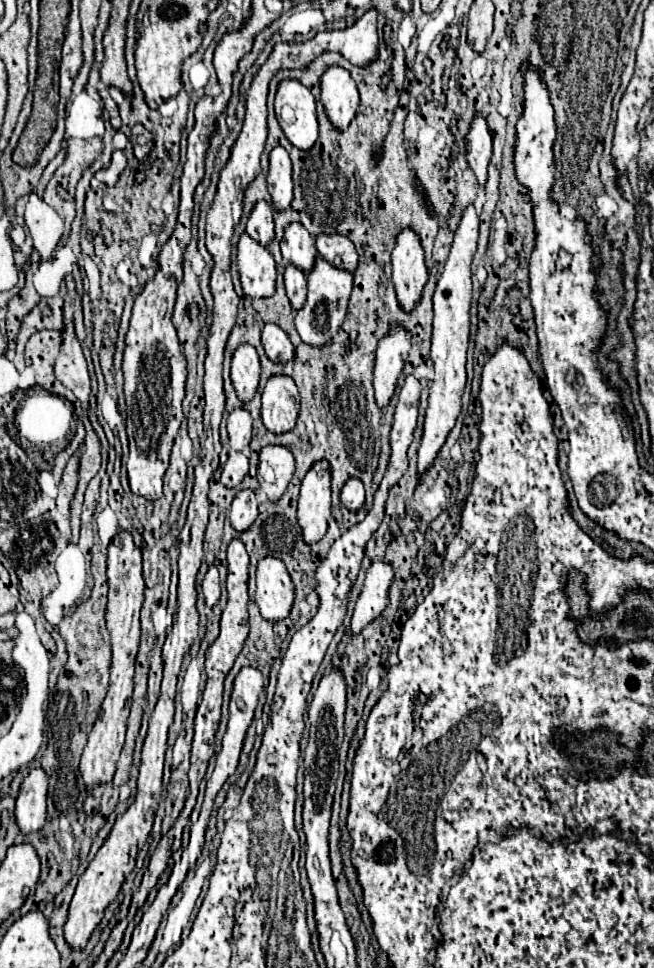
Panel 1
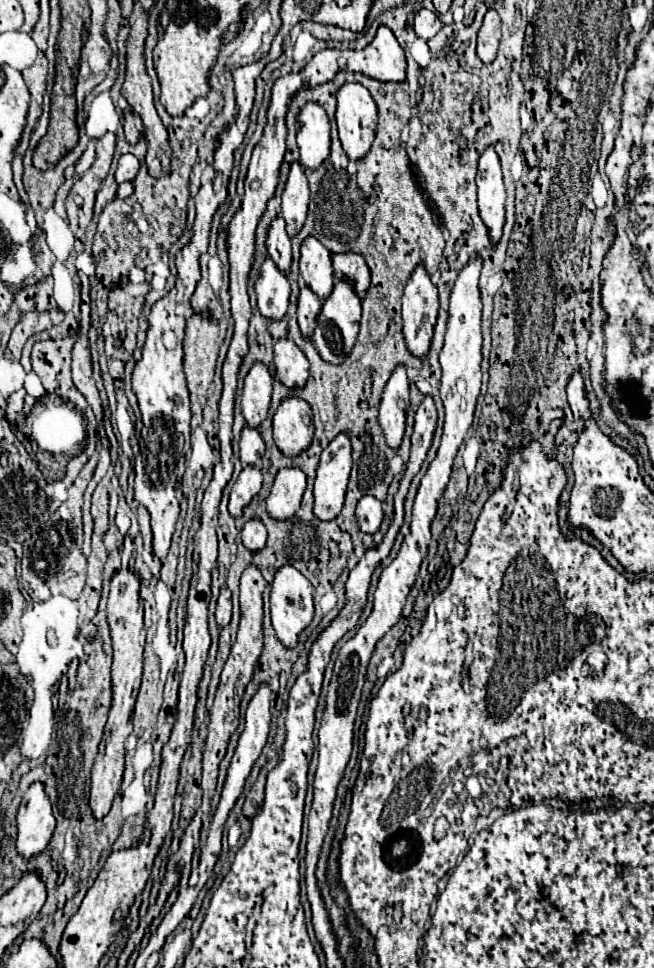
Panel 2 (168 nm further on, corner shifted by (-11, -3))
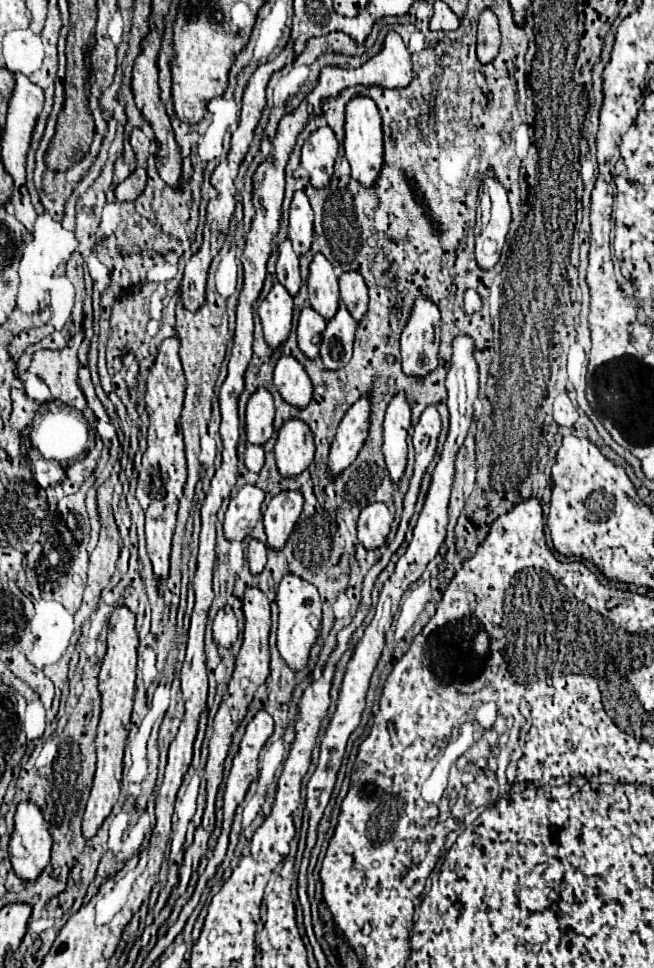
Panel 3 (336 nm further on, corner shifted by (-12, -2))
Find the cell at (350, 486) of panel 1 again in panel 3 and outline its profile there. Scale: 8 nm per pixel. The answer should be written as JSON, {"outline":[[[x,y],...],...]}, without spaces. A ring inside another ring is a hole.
{"outline":[[[370,503],[362,509],[358,519],[358,539],[366,549],[380,547],[386,541],[386,535],[390,531],[392,513],[384,503]]]}

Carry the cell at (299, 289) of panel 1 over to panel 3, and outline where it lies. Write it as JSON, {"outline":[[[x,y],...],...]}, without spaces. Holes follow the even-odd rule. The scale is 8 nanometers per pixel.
{"outline":[[[304,307],[300,313],[300,319],[298,319],[298,347],[302,349],[302,353],[306,357],[310,357],[310,359],[318,357],[324,329],[326,329],[324,317],[318,311],[314,311],[312,307]]]}

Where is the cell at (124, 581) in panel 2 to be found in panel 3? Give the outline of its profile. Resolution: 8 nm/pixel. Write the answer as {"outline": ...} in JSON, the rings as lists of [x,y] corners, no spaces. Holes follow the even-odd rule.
{"outline":[[[118,605],[112,611],[110,625],[108,625],[108,651],[102,663],[102,671],[98,675],[98,689],[102,695],[102,715],[98,725],[96,737],[96,775],[92,783],[92,793],[86,803],[84,821],[82,821],[82,835],[94,837],[102,821],[110,815],[114,803],[120,795],[120,777],[122,777],[122,751],[130,731],[130,713],[134,703],[134,681],[136,681],[136,649],[138,649],[138,631],[136,631],[136,617],[126,609],[126,605]]]}

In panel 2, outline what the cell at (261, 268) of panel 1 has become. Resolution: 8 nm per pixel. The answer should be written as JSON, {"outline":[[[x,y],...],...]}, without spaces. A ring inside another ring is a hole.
{"outline":[[[267,258],[261,266],[261,276],[255,284],[257,292],[257,308],[263,318],[267,320],[283,320],[287,306],[289,306],[289,280],[285,274],[273,266],[273,260]]]}

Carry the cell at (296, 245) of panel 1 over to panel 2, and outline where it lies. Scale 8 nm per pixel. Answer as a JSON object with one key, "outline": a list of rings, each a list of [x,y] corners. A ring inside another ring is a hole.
{"outline":[[[307,238],[301,246],[301,260],[299,270],[305,284],[325,300],[333,290],[333,266],[331,266],[331,252],[317,242],[317,238]]]}

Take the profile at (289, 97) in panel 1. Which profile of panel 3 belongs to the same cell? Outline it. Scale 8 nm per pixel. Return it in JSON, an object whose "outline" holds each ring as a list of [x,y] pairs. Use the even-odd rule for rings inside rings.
{"outline":[[[328,125],[318,127],[304,141],[300,165],[308,171],[314,187],[328,185],[328,181],[334,173],[336,155],[338,155],[338,141],[334,137],[334,131]]]}

